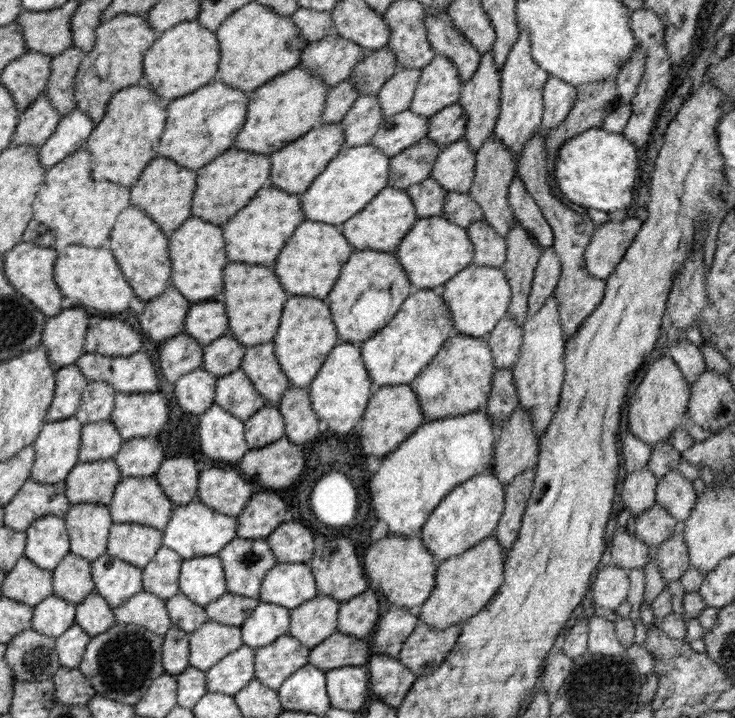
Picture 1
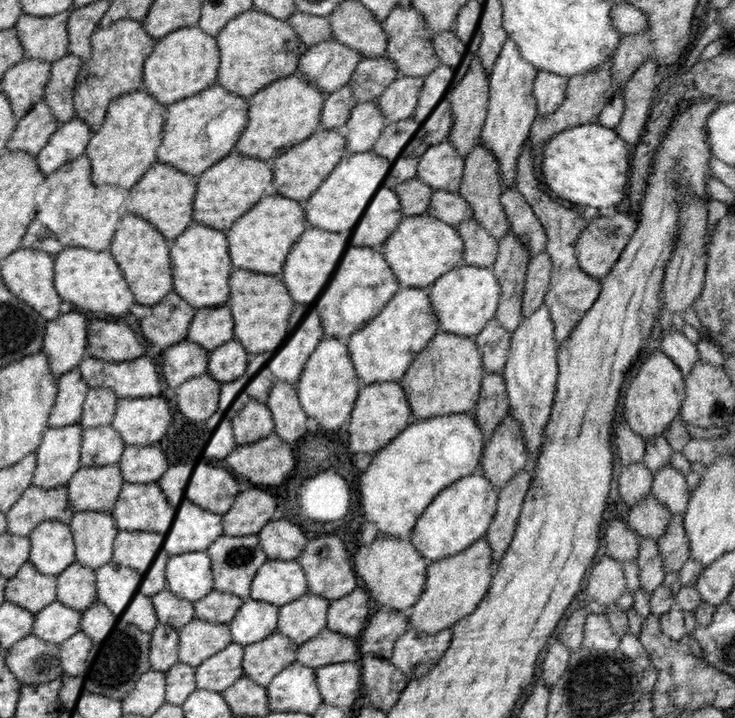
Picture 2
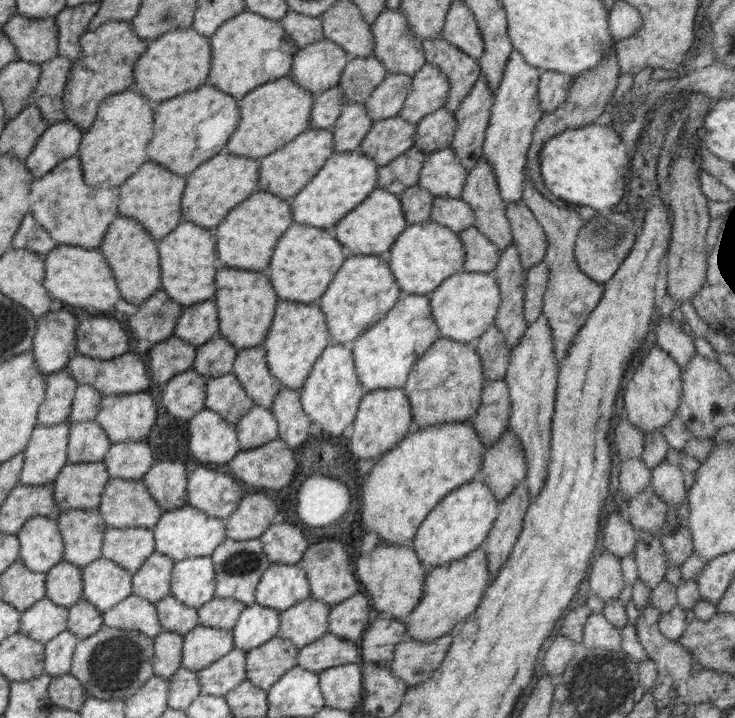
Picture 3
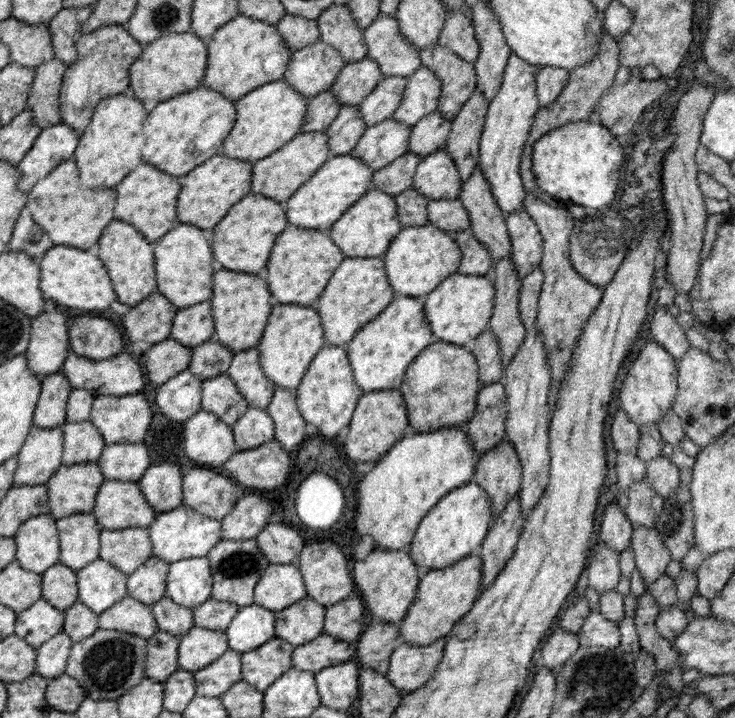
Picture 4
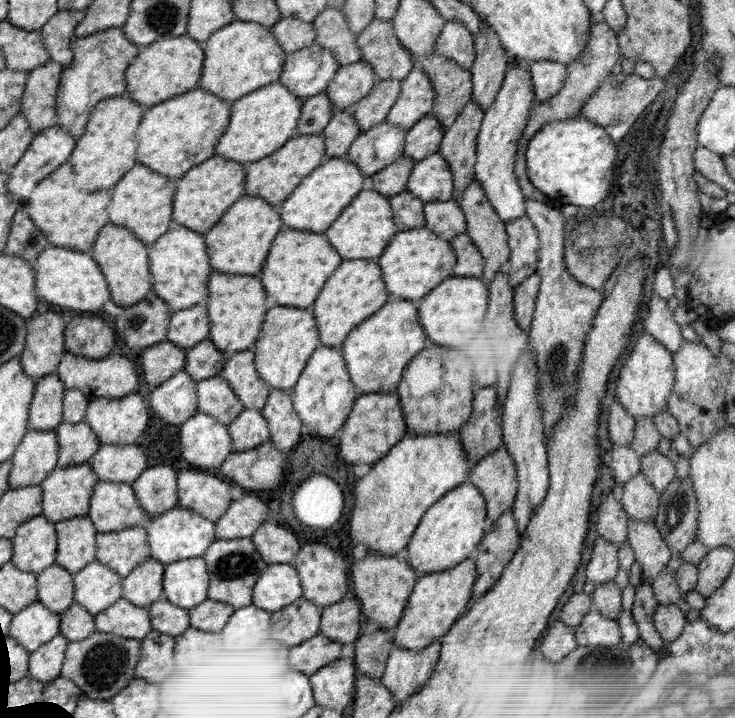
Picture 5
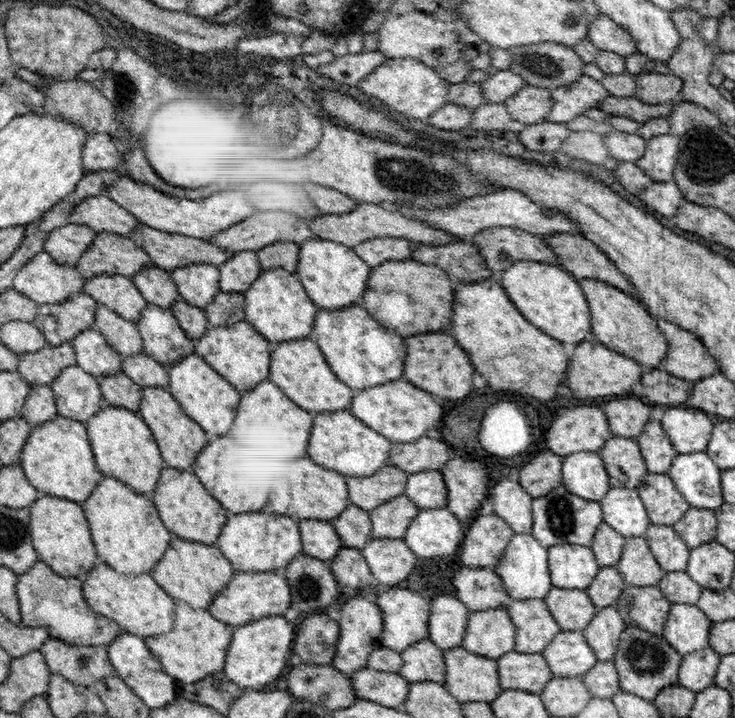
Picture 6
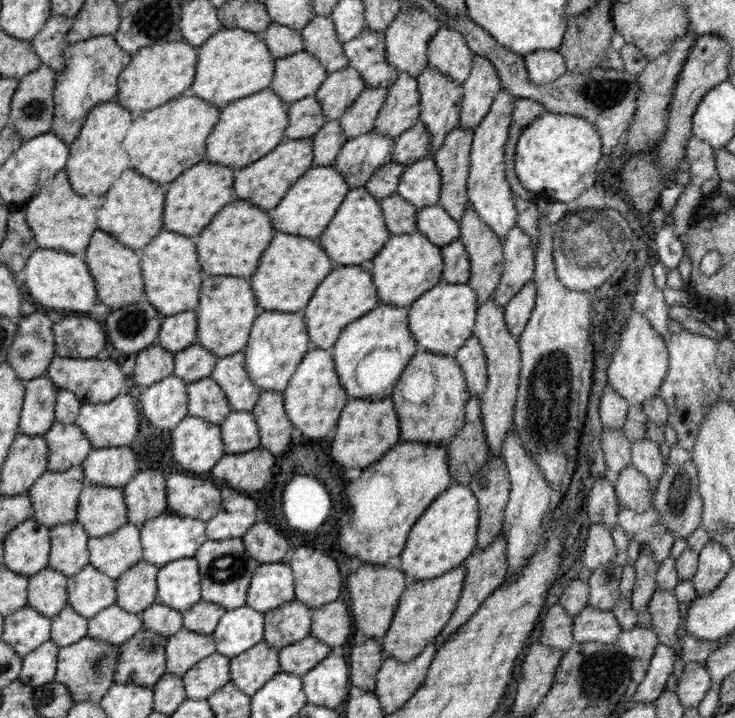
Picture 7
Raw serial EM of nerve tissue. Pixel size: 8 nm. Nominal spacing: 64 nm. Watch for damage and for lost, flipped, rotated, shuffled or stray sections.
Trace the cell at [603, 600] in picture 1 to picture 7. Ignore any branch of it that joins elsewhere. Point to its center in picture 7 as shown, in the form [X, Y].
[599, 549]

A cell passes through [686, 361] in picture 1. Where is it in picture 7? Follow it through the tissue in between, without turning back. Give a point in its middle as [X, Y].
[648, 300]

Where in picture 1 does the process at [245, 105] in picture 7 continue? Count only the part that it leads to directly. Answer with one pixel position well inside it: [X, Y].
[279, 112]

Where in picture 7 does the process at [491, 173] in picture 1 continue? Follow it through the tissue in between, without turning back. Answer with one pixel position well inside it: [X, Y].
[485, 249]

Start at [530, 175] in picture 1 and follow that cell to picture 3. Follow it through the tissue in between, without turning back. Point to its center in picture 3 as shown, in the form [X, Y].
[570, 297]

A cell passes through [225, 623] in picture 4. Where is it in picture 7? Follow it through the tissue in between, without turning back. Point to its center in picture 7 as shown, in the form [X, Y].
[203, 618]

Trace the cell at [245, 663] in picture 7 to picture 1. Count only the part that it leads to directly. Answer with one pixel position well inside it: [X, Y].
[284, 657]

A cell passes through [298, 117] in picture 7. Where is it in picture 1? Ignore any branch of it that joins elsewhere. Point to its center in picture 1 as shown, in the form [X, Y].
[341, 98]

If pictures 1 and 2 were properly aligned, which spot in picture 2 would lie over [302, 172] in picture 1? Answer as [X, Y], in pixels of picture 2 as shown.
[309, 176]

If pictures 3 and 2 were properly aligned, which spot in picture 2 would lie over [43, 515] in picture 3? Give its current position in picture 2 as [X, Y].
[51, 519]

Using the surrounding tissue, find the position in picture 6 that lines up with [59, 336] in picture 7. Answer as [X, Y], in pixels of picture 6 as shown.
[313, 664]

